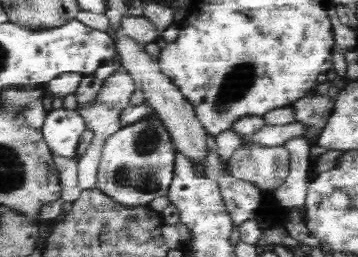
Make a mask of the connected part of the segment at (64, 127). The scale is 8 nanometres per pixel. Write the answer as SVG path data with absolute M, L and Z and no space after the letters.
M52 109L45 118L43 138L53 156L78 164L79 143L86 130L85 121L75 110Z

